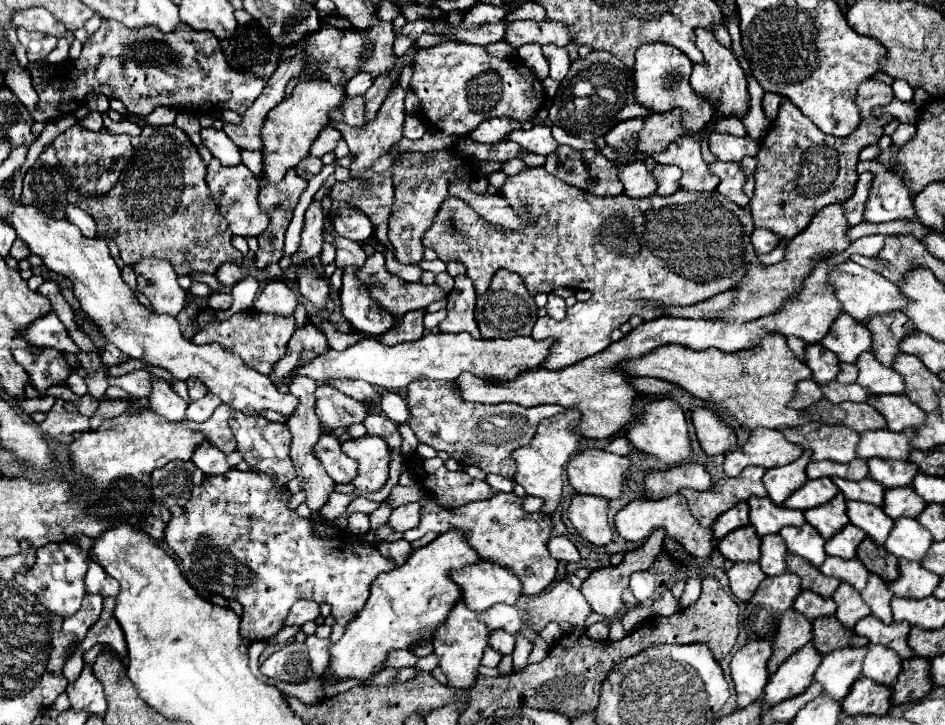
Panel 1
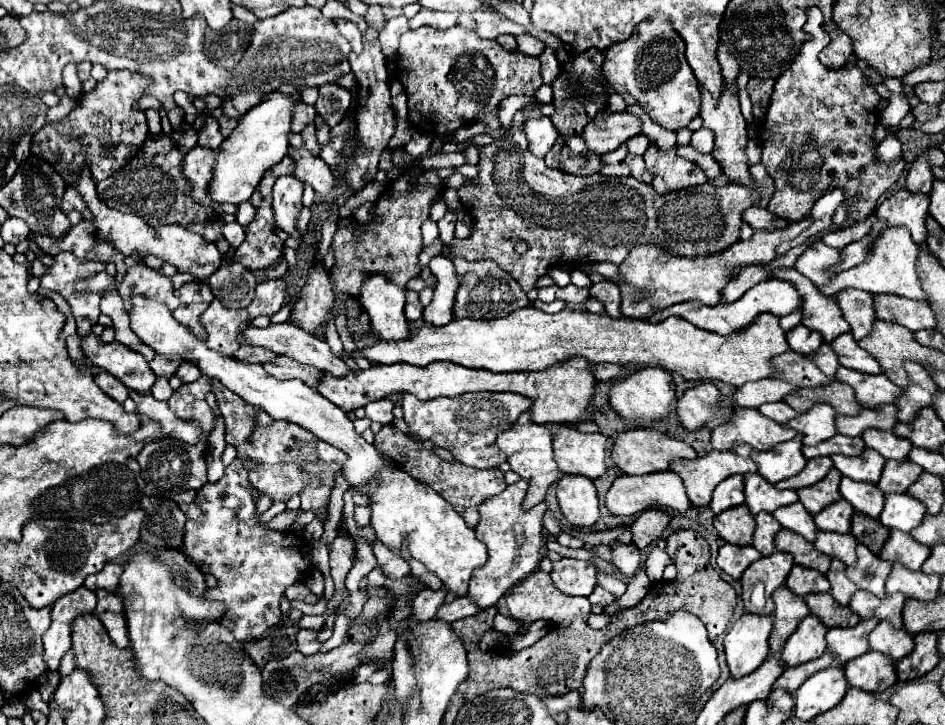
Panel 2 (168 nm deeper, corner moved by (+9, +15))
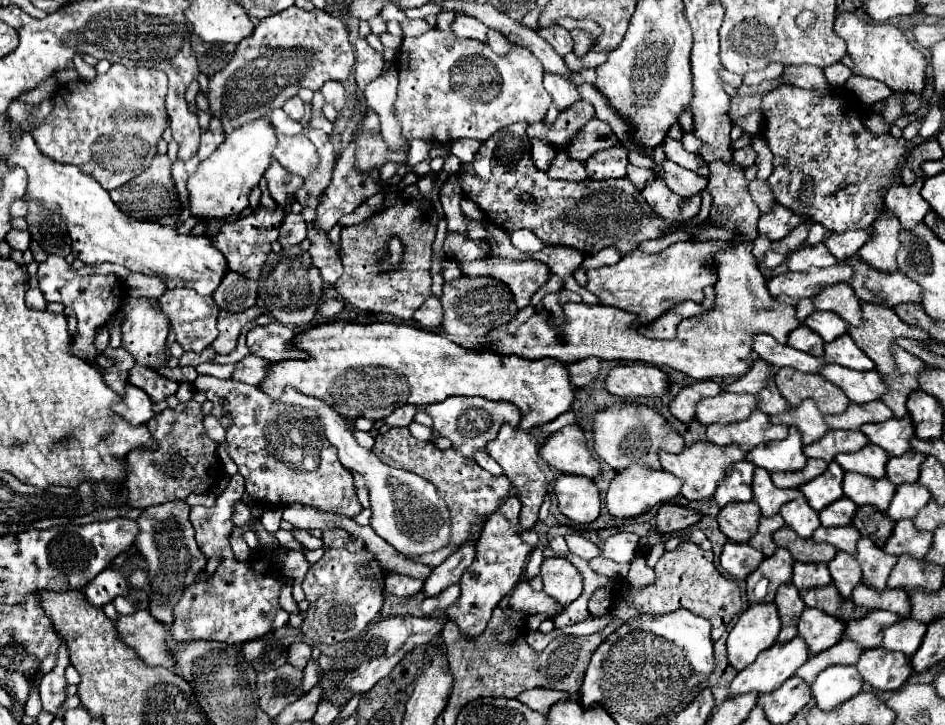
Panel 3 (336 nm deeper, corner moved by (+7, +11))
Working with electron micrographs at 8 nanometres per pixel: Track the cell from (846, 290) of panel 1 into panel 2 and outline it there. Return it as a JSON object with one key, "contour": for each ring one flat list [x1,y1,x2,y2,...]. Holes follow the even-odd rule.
{"contour":[[815,241,795,263,795,269,799,273,803,273,805,277,809,277,817,287,825,287,833,275,831,267,837,265,837,261,841,259,839,249,827,247,823,241]]}

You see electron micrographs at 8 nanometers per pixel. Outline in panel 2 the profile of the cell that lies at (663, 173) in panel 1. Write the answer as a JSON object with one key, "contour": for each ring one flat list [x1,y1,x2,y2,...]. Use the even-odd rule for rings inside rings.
{"contour":[[627,155,627,165,631,167,631,175,635,177,635,179,643,179,643,175,647,173,647,169,645,169,645,161,643,161,643,157,639,157,639,155]]}

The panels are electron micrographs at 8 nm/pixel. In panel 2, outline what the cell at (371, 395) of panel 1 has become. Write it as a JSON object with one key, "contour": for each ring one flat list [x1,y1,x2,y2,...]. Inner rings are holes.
{"contour":[[271,323,271,325,265,327,265,329,249,327,249,329,245,329,243,335,245,335,245,339,247,339,249,345,265,347,265,349,271,349,271,351,275,351,275,353,279,353,279,355,285,353,285,355,289,355,291,359,301,361,301,363,305,363,305,365,313,365,313,367,321,369,323,373,331,373,331,375,337,377,337,379,349,375,349,371,351,371,343,359,339,359,339,357,335,357,335,355,331,353,331,349,329,349,329,345,327,345,325,339,319,339,319,337,315,337,315,335,311,335,311,333,305,333,305,331,297,329,295,325,289,325,289,323,273,325,273,323]]}

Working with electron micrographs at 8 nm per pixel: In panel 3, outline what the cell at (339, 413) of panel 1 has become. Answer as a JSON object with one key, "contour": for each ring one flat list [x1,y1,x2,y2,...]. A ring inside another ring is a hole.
{"contour":[[247,355,235,365,231,379,249,383,249,385,259,385,267,375,267,367,269,367,269,361,263,361,261,357,255,357,255,355]]}

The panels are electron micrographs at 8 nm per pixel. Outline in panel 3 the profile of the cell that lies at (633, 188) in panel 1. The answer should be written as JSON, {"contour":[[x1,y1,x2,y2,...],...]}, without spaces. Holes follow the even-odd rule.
{"contour":[[615,145,611,149,605,149,603,153,595,153,595,157,589,157,585,165,589,171,589,179,595,179,595,181,625,177,627,149,623,145]]}

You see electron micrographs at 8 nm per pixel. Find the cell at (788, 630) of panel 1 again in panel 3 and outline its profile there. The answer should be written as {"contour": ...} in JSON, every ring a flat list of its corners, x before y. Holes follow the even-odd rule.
{"contour":[[783,583,777,589,775,595,775,605,779,609,779,617,781,617,781,633,777,637,779,643,791,641,797,635,797,621,805,609,803,599,799,597,799,591,795,589,793,583]]}

